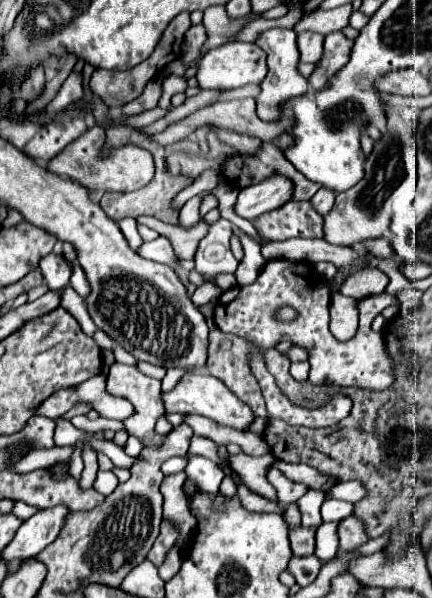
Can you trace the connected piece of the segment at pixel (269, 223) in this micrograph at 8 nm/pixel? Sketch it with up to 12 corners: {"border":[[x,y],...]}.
{"border":[[290,202],[256,218],[260,238],[322,238],[310,202]]}

